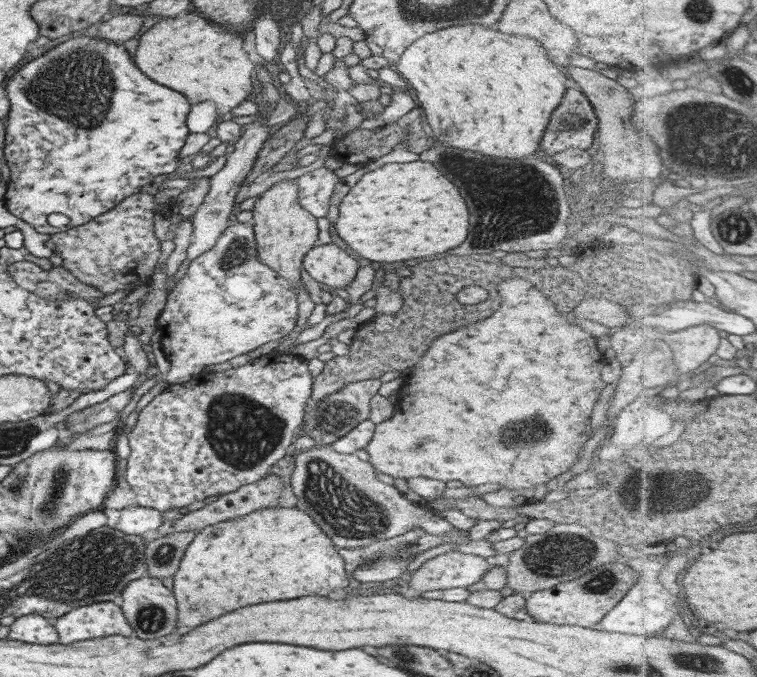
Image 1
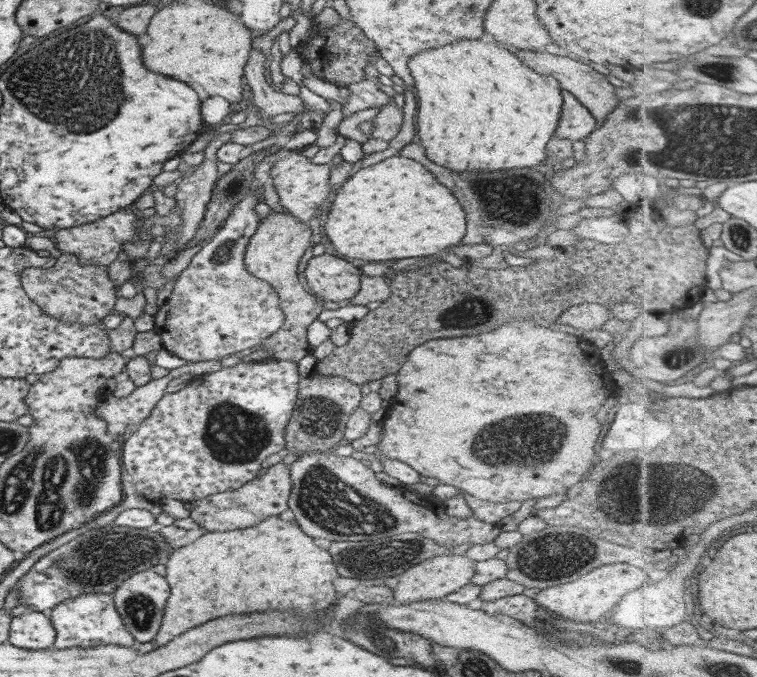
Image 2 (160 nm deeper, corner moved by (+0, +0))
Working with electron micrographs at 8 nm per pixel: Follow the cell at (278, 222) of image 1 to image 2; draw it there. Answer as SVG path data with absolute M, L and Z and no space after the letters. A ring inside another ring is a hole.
M271 210L269 215L260 218L256 231L250 236L244 255L243 264L249 274L255 278L261 278L269 283L269 286L277 293L278 305L284 316L283 324L264 338L259 343L259 352L269 352L272 360L287 360L288 362L297 363L299 359L311 352L311 347L306 341L306 328L311 324L322 306L317 302L317 298L307 293L301 287L297 279L297 264L304 250L313 245L316 239L314 225L305 225L299 223L299 218L281 213L275 213Z

